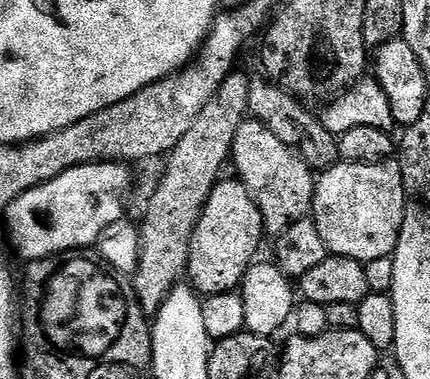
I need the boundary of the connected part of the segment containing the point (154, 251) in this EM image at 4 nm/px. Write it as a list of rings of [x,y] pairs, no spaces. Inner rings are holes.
[[[233,71],[218,87],[214,99],[202,107],[190,131],[186,131],[186,135],[182,135],[179,143],[167,154],[168,166],[148,201],[144,222],[138,226],[140,250],[130,281],[136,302],[144,308],[145,314],[155,315],[172,289],[181,284],[185,276],[192,232],[202,215],[210,191],[221,180],[220,168],[229,164],[234,135],[238,135],[238,127],[249,116],[249,99],[249,74]]]

